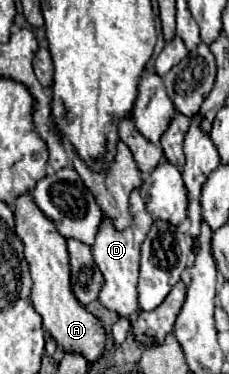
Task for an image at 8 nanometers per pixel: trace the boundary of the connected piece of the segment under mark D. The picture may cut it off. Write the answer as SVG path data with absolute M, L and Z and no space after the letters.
M140 188L132 190L130 194L130 214L132 214L132 224L124 230L118 230L110 218L102 218L100 226L98 226L98 234L96 234L96 242L92 246L92 254L96 260L96 266L102 270L104 274L104 286L100 290L100 302L102 306L106 306L108 310L120 314L120 316L128 316L132 312L138 310L138 264L140 264L140 246L148 234L148 228L152 226L154 218L148 214L144 198L140 196Z

